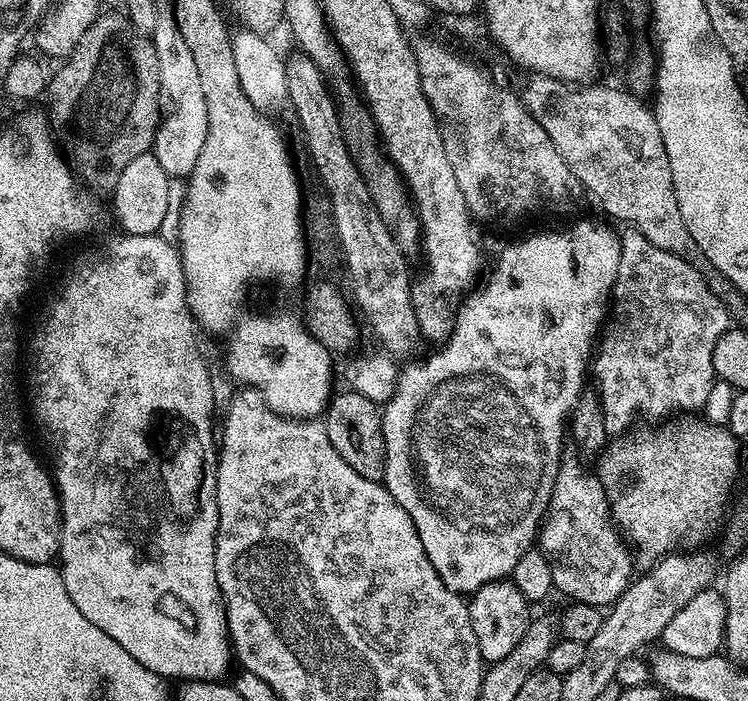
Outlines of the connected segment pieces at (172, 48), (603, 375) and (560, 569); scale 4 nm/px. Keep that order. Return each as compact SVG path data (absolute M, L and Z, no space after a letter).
M162 2L155 3L154 26L148 34L157 56L160 103L164 113L156 129L152 151L169 177L182 180L193 172L209 133L206 98L193 55L177 26L175 11L169 5L167 8Z
M625 227L620 236L620 261L618 262L618 278L616 285L612 287L610 297L610 319L603 329L602 335L598 340L598 351L594 356L594 380L596 376L595 387L598 389L601 409L604 412L605 428L610 434L624 434L633 427L632 419L635 416L668 416L671 412L680 412L676 414L692 414L695 408L700 408L712 396L712 384L716 380L716 371L714 370L714 348L718 338L726 334L730 327L728 321L728 308L723 304L724 300L709 285L706 277L698 270L684 260L678 254L667 253L666 250L654 246L653 242L647 240L638 229L634 227Z
M567 462L566 468L560 468L554 480L566 480L566 496L564 496L564 512L546 512L543 525L538 533L538 548L544 553L553 575L553 589L559 591L572 602L611 606L628 588L633 579L632 564L634 556L630 551L621 531L612 523L612 514L608 510L608 499L599 483L587 480L586 470L578 470L579 464Z

